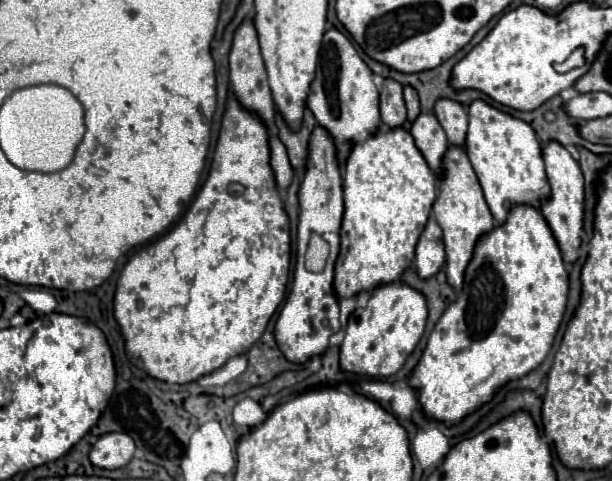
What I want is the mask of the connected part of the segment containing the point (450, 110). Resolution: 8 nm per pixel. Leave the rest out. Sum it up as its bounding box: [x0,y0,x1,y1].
[435,100,469,146]

